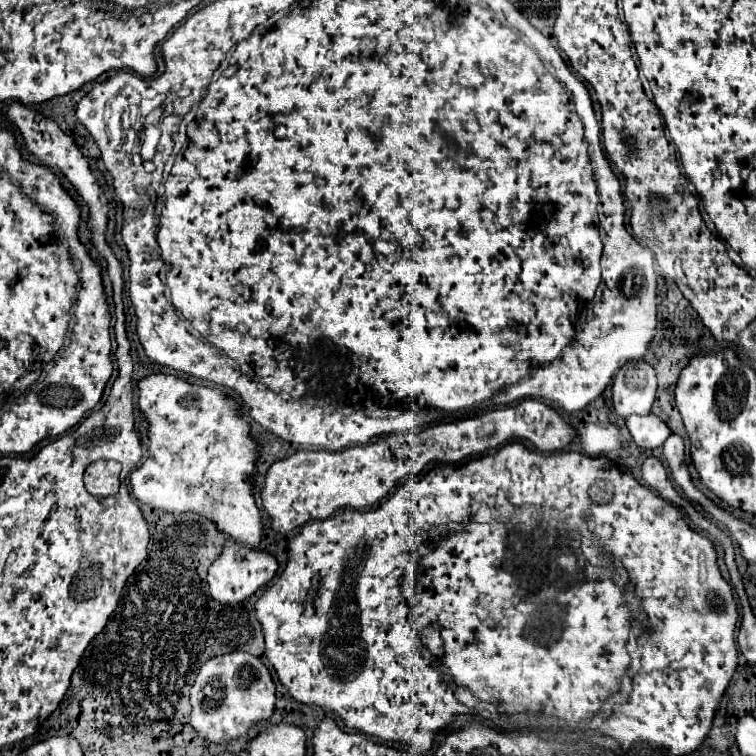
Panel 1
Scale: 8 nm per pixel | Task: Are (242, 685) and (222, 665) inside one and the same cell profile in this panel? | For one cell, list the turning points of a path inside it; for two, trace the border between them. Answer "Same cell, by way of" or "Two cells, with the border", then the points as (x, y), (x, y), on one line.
Same cell, by way of (237, 683)

